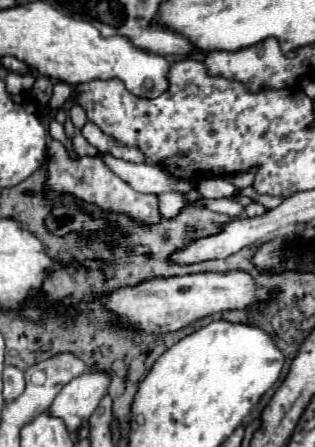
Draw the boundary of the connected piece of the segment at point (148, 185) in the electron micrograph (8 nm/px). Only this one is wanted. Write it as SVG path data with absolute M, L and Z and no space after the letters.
M109 155L109 169L113 173L117 173L123 181L127 181L139 193L159 195L159 193L172 191L172 189L184 192L185 188L189 188L189 184L193 184L165 173L161 167L153 167L153 165L145 165L145 163L137 165L137 163L117 159L113 155Z

